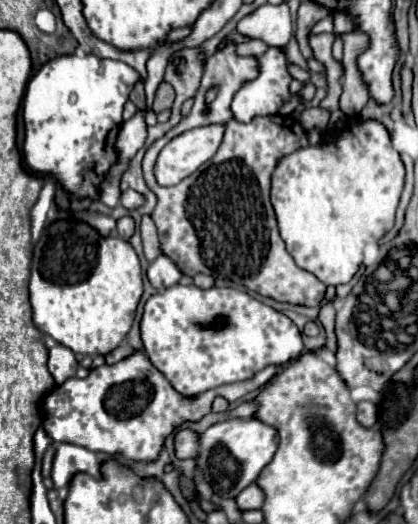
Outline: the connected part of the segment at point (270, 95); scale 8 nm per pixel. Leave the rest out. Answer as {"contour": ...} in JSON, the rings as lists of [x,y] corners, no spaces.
{"contour":[[[269,48],[267,54],[263,54],[259,58],[259,78],[255,78],[253,82],[243,84],[243,88],[235,94],[233,98],[233,116],[237,122],[251,122],[255,116],[271,116],[273,106],[279,112],[279,108],[291,98],[289,92],[289,84],[291,84],[291,76],[287,72],[287,60],[285,54],[279,48]]]}

